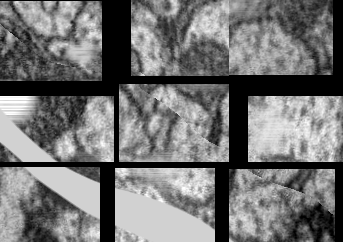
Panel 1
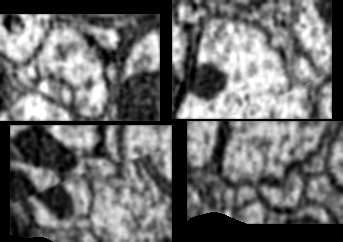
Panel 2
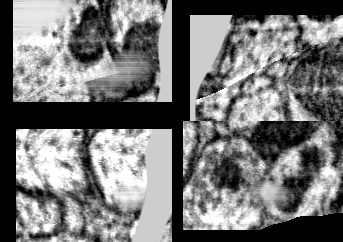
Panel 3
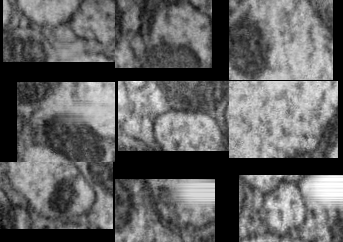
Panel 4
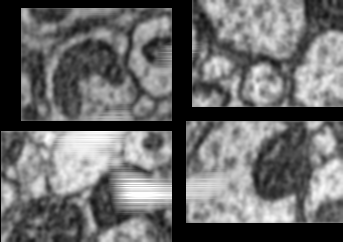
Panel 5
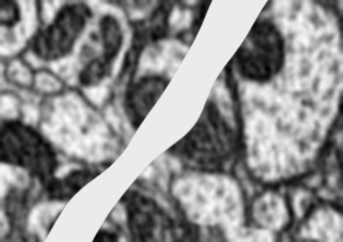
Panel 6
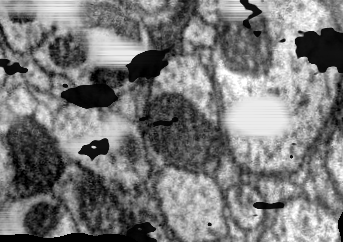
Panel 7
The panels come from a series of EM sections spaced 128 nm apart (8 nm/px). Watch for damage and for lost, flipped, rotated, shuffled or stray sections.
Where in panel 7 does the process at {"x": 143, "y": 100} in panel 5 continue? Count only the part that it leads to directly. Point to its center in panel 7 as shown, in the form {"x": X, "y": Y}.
{"x": 34, "y": 76}

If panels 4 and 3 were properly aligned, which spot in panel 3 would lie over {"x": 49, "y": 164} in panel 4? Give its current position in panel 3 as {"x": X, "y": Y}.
{"x": 302, "y": 169}

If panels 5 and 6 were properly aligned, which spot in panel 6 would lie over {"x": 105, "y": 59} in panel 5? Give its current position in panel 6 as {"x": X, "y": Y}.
{"x": 68, "y": 23}

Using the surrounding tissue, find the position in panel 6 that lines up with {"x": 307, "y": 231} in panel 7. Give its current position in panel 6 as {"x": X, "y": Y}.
{"x": 330, "y": 228}

